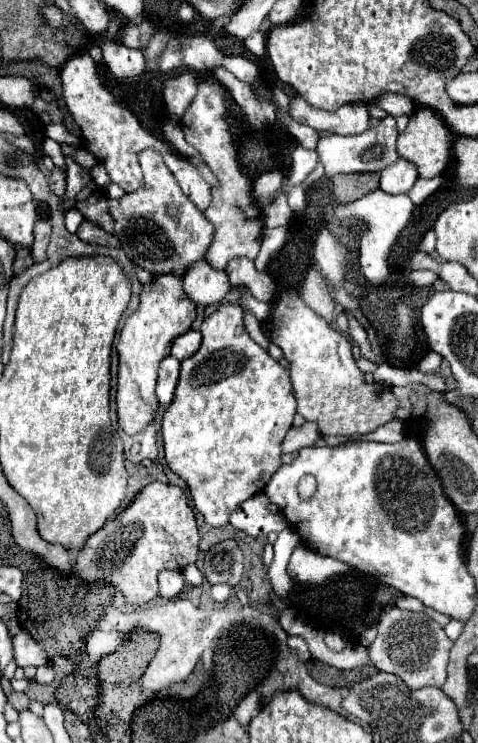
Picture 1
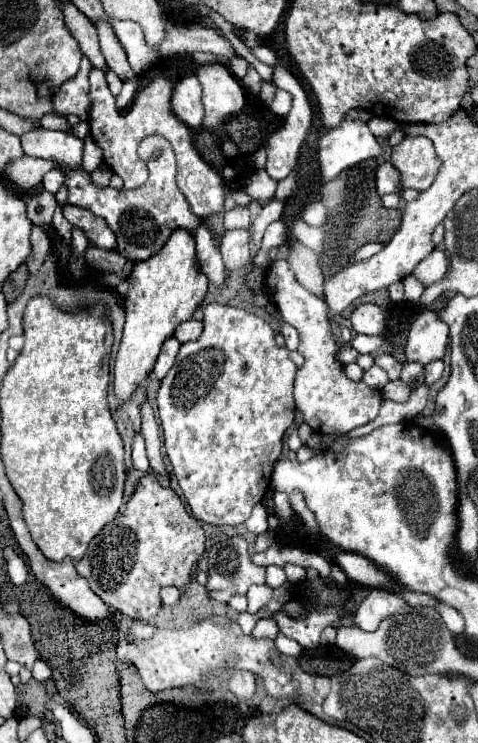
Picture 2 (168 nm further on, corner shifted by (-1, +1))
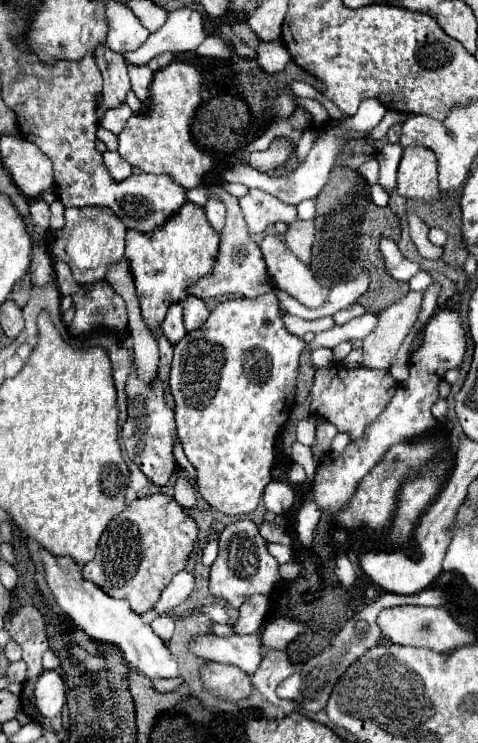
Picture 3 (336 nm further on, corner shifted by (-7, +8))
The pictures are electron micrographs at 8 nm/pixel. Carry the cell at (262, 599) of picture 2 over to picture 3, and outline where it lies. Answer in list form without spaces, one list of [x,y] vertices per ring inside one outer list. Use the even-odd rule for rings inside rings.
[[[264,625],[246,637],[218,637],[218,635],[196,635],[190,643],[190,651],[210,659],[220,661],[228,659],[228,663],[240,667],[244,673],[254,675],[260,663],[260,639],[262,639]]]

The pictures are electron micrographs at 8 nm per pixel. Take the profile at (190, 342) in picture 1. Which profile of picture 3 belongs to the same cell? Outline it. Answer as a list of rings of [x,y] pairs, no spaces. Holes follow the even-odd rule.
[[[192,295],[182,301],[182,307],[184,307],[184,327],[186,327],[186,331],[200,329],[210,315],[204,301],[198,299],[198,297],[192,297]]]

